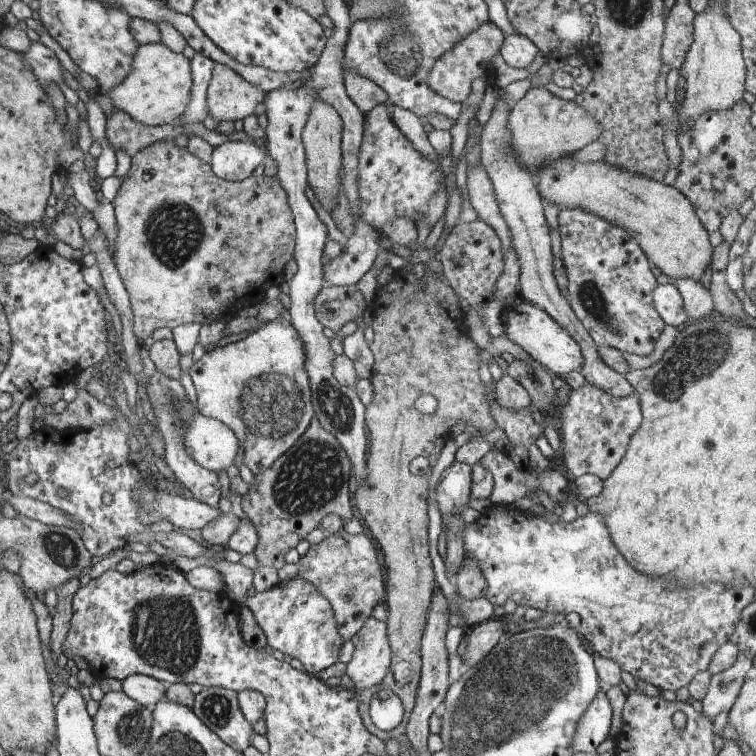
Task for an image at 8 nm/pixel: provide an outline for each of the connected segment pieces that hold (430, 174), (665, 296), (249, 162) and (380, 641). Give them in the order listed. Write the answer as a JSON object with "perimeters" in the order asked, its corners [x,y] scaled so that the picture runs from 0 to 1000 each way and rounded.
{"perimeters":[[[[509,136],[483,149],[480,181],[472,206],[472,255],[475,286],[496,303],[511,308],[522,288],[541,286],[552,295],[560,287],[571,259],[589,243],[579,217],[553,204],[540,183],[511,151]]],[[[889,373],[870,377],[865,382],[864,399],[881,429],[896,433],[913,422],[906,411],[902,390]]],[[[333,185],[300,187],[282,198],[279,220],[291,235],[321,239],[357,209],[352,193]]],[[[489,817],[468,844],[467,869],[456,889],[468,901],[470,913],[488,911],[503,905],[515,890],[516,854],[511,839],[511,821]]]]}

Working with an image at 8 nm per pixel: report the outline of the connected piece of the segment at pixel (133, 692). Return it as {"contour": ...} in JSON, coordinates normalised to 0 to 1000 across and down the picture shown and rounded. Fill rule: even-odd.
{"contour":[[[176,892],[161,901],[161,914],[200,939],[209,927],[217,925],[220,910],[217,902],[189,892]]]}

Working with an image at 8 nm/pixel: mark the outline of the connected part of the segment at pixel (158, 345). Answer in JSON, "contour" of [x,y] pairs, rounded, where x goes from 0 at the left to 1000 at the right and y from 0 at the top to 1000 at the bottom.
{"contour":[[[229,448],[197,451],[192,455],[192,460],[196,460],[196,468],[209,491],[221,496],[225,501],[238,505],[239,468]]]}

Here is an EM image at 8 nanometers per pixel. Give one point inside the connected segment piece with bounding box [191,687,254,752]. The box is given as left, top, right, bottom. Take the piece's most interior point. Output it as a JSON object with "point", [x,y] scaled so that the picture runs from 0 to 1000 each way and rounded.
{"point":[291,938]}

